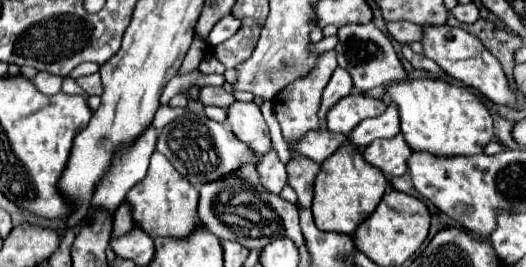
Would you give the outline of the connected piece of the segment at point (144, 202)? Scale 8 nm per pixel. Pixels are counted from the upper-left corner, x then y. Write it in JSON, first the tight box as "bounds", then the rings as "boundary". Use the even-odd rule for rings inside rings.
{"bounds":[125,151,199,239],"boundary":[[[157,151],[151,155],[149,171],[141,183],[137,183],[125,197],[125,203],[131,205],[131,219],[133,225],[143,229],[147,235],[155,237],[173,237],[185,239],[189,237],[197,225],[197,201],[199,189],[191,185],[163,155]]]}

